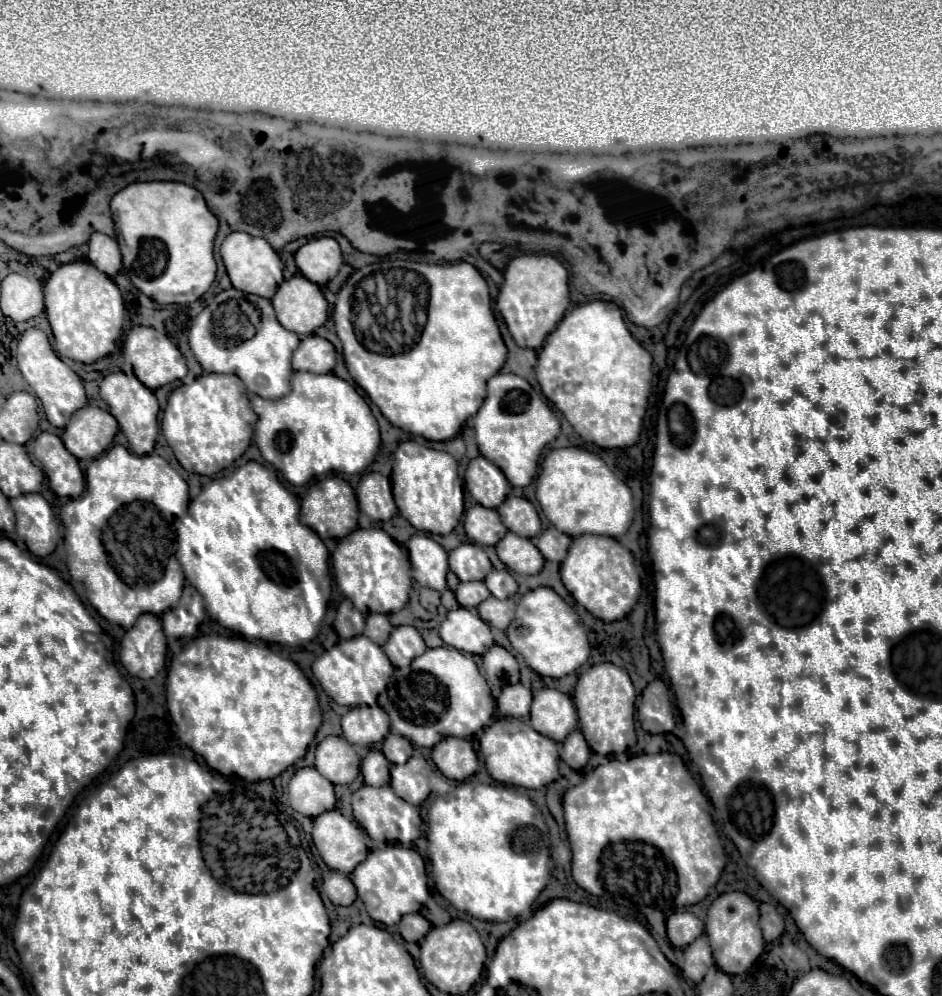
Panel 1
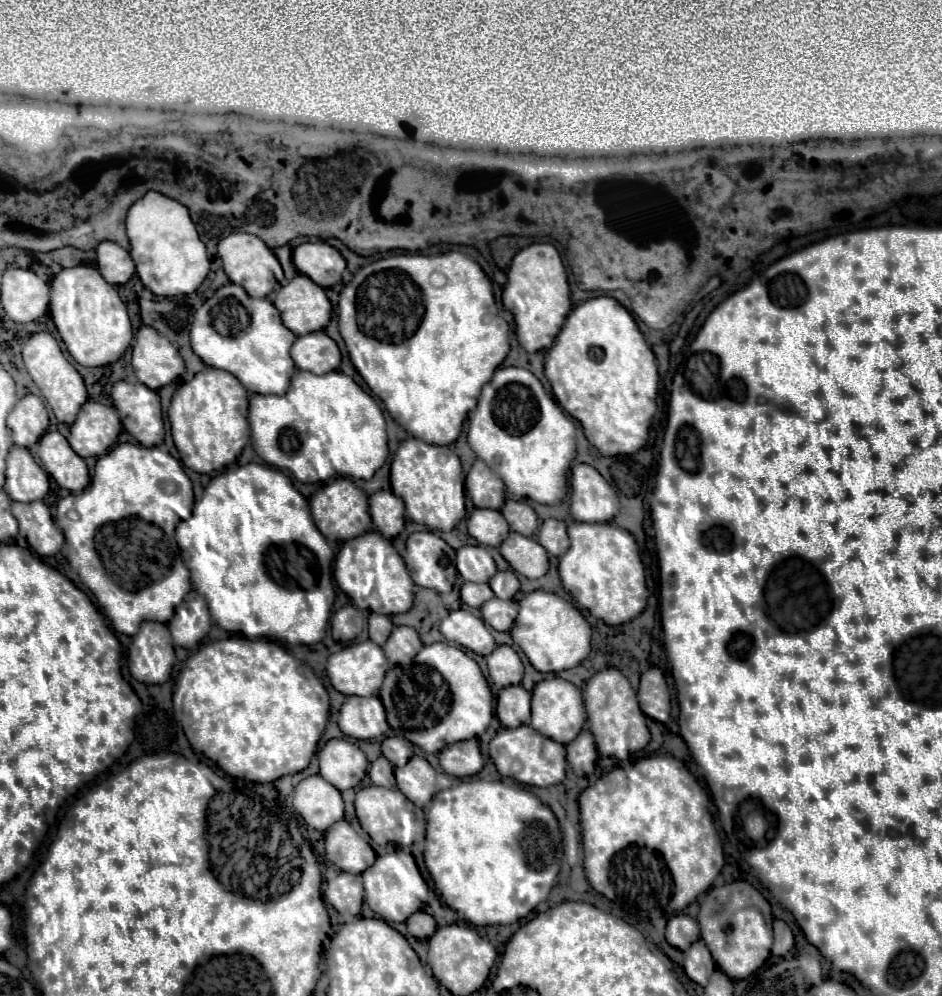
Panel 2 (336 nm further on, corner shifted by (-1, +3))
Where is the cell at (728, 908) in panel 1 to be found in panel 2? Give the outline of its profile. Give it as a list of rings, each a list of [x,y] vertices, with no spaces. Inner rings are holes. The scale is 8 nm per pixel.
[[[731,882],[711,888],[699,910],[701,938],[707,944],[717,966],[733,980],[743,980],[753,974],[769,956],[773,944],[771,906],[749,882]]]

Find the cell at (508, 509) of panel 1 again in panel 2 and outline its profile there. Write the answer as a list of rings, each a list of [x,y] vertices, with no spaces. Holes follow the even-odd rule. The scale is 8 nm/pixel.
[[[507,500],[505,506],[501,508],[501,514],[509,522],[509,528],[523,536],[533,536],[539,526],[535,510],[529,504],[519,500]]]

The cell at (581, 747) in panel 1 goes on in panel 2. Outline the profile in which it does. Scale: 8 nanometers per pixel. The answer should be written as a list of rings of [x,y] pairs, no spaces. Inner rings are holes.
[[[581,730],[577,740],[567,744],[567,762],[577,776],[589,776],[595,770],[597,750],[593,742],[593,734],[589,730]]]

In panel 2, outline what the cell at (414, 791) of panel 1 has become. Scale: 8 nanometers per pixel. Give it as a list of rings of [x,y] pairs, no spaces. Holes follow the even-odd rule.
[[[413,756],[403,768],[395,768],[399,790],[415,804],[425,806],[437,792],[435,770],[423,756]]]

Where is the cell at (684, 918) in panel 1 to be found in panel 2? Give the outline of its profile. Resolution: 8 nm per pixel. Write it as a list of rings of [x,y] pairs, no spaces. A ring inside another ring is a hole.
[[[677,914],[677,916],[669,918],[667,930],[665,930],[665,940],[679,950],[687,950],[693,942],[699,940],[697,920],[693,920],[687,914]]]

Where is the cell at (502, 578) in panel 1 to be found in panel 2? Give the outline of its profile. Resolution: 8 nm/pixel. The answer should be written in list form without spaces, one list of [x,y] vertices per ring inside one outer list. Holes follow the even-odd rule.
[[[497,572],[491,580],[489,580],[491,590],[495,592],[497,598],[501,600],[511,600],[517,590],[519,590],[519,580],[515,576],[515,572]]]

